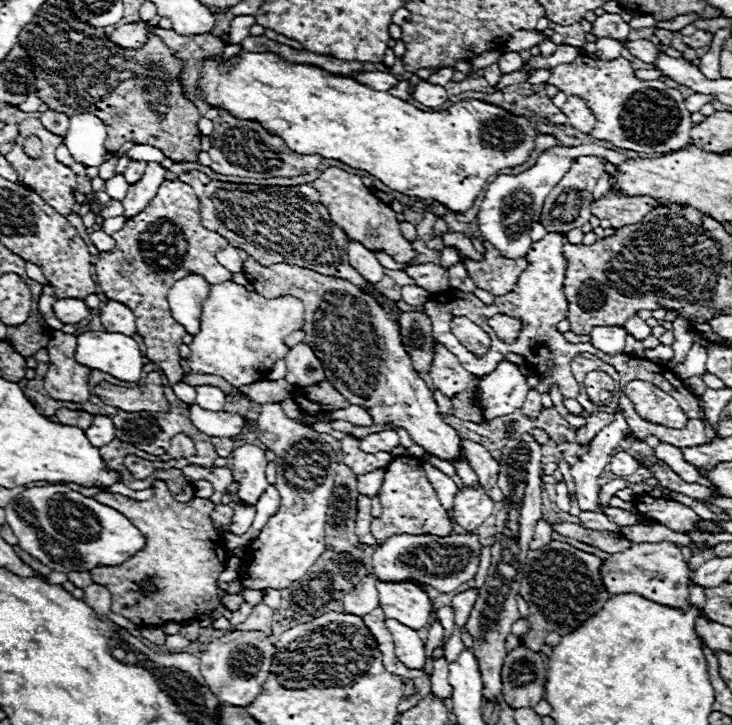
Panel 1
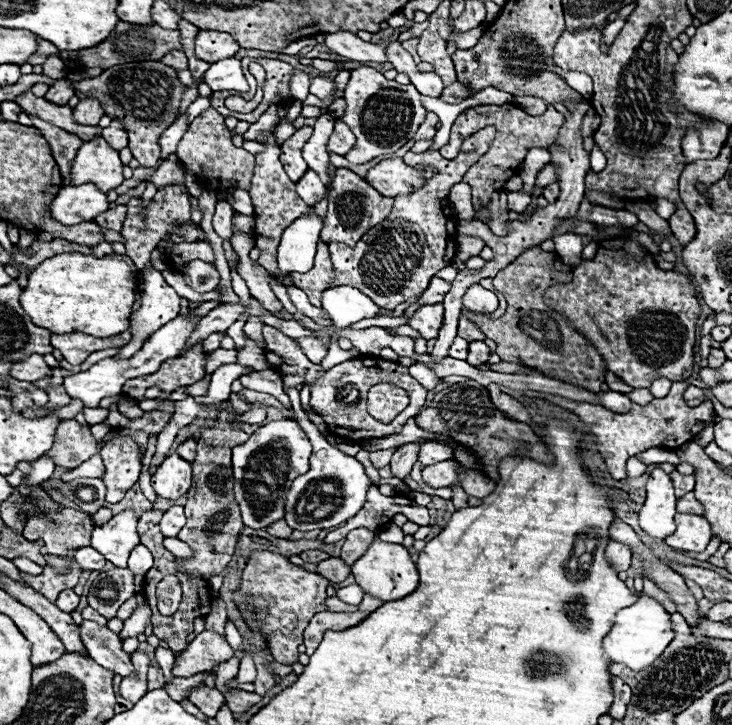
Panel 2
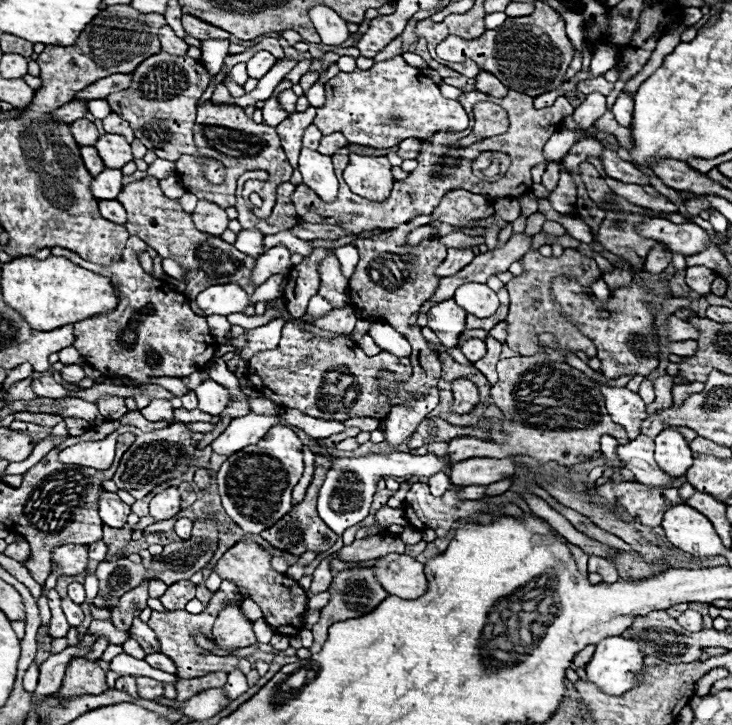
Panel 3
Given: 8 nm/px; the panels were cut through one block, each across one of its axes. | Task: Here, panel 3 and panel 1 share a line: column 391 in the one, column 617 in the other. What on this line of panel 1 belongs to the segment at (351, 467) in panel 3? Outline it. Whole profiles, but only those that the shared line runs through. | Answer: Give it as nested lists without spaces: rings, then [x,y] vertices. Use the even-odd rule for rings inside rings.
[[[620,450],[620,452],[616,452],[616,454],[612,456],[608,468],[610,468],[616,476],[630,476],[630,474],[634,474],[634,472],[640,468],[640,464],[638,464],[638,460],[632,458],[628,452]]]

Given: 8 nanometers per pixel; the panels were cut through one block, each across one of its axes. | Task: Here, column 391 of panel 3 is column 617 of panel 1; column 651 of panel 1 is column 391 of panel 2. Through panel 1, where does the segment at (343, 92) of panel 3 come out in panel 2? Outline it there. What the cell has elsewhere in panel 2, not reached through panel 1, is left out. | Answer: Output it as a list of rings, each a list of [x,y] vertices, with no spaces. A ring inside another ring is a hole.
[[[360,66],[352,70],[350,82],[342,98],[346,100],[346,110],[338,120],[356,134],[356,144],[346,154],[346,158],[354,164],[364,164],[376,156],[396,152],[416,134],[418,126],[426,120],[422,94],[418,94],[412,84],[398,84],[394,80],[386,80],[384,74],[376,68]]]

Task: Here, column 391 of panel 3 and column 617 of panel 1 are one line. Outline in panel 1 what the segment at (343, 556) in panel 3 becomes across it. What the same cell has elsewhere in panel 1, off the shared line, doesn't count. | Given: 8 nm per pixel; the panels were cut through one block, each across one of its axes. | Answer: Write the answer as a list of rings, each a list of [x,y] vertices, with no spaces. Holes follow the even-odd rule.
[[[552,524],[552,528],[562,534],[562,536],[570,536],[570,538],[576,538],[580,542],[586,542],[594,548],[600,548],[608,554],[618,554],[618,552],[624,552],[632,546],[630,540],[626,540],[624,536],[618,536],[614,532],[608,532],[608,530],[590,530],[590,528],[584,528],[580,524]]]

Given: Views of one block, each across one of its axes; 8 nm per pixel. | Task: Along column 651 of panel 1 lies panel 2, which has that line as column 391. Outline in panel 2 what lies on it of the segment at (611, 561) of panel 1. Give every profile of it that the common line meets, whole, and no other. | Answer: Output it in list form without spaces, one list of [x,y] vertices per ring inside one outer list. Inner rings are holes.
[[[376,538],[372,546],[364,552],[364,556],[360,556],[352,564],[352,574],[364,592],[370,592],[372,596],[382,598],[384,602],[404,598],[412,594],[418,586],[418,570],[416,570],[416,564],[410,560],[408,550],[402,544],[382,542],[380,538]]]

